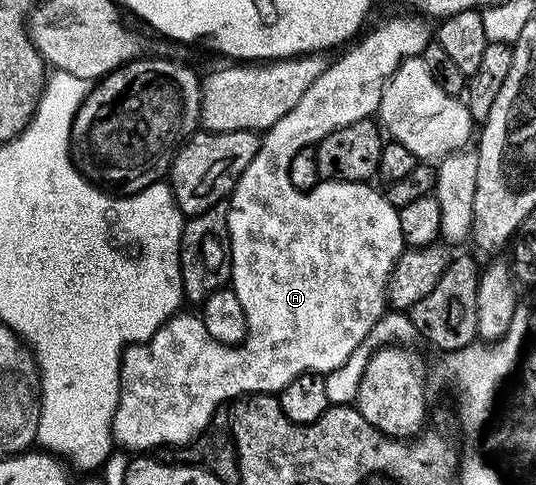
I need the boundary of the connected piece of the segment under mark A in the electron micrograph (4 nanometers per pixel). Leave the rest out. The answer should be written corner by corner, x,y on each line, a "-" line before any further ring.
415,18
390,19
374,28
368,36
365,34
359,41
353,42
343,52
345,55
341,59
335,60
333,58
322,73
322,77
318,77
318,81
314,81
314,85
310,85
310,89
306,89
306,93
302,93
302,101
298,101
298,105
294,105
294,109
290,109
290,113
286,113
286,117
282,117
282,121
278,121
268,131
263,132
258,153
254,153
254,161
250,161
250,165
246,165
246,173
242,173
238,185
233,189
230,198
227,200
231,218
234,220
234,238
230,243
230,254
232,256
230,286
236,292
238,301
242,301
242,309
246,313
246,325
248,326
247,336
242,345
219,343
214,341
214,337
210,337
210,333
206,333
206,325
199,314
184,315
185,313
177,313
171,315
154,333
154,337
148,339
147,343
134,343
132,346
126,347
124,356
120,359
120,400
112,418
112,437
121,448
132,453
144,453
147,452
144,451
147,447
161,447
161,449
164,449
169,445
191,443
196,436
201,435
210,426
217,414
218,408
216,406
219,403
226,402
225,404
227,404
229,401
235,401
243,396
257,393
278,393
286,385
290,385
290,381
294,381
294,377
309,373
327,373
338,369
359,347
365,346
368,334
372,331
372,326
386,314
388,275
394,269
400,254
406,249
402,237
399,210
391,203
383,190
375,191
372,185
368,183
320,181
316,187
309,191
299,191
291,184
291,161
294,160
294,155
300,149
306,149
320,143
322,137
334,133
334,129
338,129
342,125
350,125
354,121
362,121
375,116
379,112
384,87
392,79
393,73
400,68
400,64
405,59
423,56
429,45
430,27
428,31
427,25
424,24
427,22
423,18

